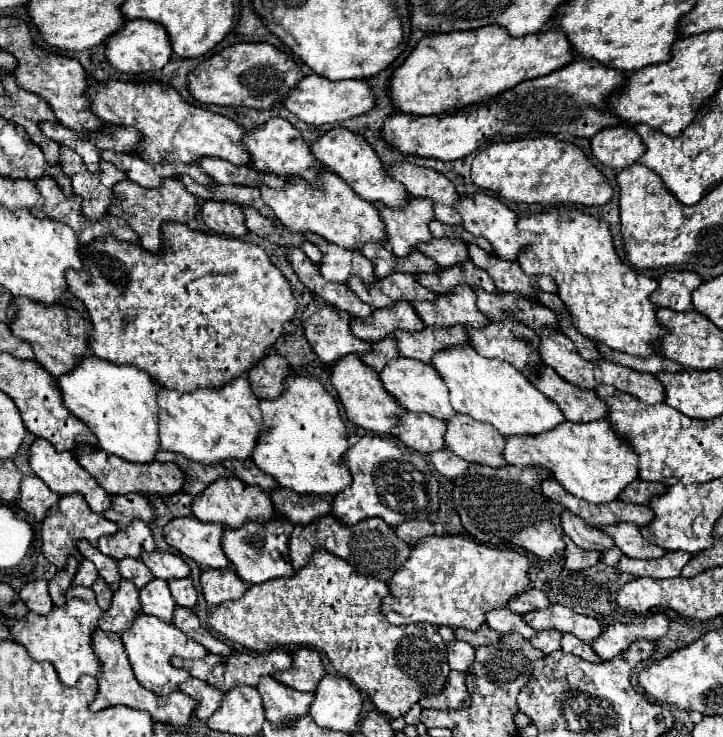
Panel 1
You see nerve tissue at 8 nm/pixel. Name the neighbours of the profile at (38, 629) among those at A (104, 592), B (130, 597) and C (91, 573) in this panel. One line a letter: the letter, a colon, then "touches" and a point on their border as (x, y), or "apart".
A: touches (95, 599)
B: touches (99, 619)
C: touches (81, 586)

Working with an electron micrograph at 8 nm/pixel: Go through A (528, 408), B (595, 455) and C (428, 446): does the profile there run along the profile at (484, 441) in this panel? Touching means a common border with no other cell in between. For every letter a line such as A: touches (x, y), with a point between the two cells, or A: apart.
A: touches (482, 421)
B: touches (503, 452)
C: touches (445, 434)

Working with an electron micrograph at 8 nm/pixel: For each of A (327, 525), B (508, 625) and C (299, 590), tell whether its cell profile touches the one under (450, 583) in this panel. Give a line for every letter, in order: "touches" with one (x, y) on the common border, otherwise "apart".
A: touches (403, 565)
B: touches (493, 610)
C: touches (400, 624)

